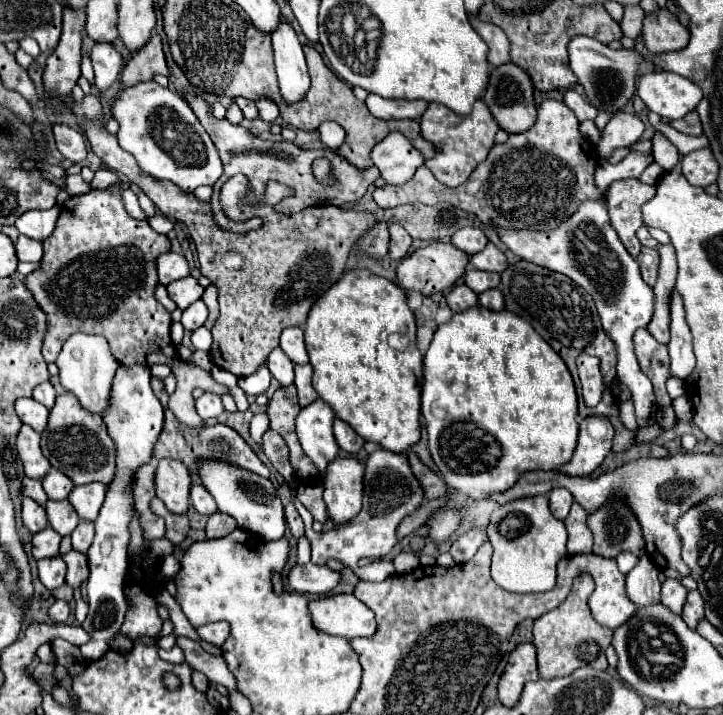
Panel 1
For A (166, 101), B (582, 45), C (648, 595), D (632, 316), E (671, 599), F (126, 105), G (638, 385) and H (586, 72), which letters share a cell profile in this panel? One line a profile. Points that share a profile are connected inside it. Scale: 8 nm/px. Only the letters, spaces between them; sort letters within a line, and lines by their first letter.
A F
B H
C
D G
E

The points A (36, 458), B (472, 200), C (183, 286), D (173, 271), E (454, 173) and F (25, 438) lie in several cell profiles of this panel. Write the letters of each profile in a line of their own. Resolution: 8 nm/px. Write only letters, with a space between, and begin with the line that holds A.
A F
B
C
D
E

